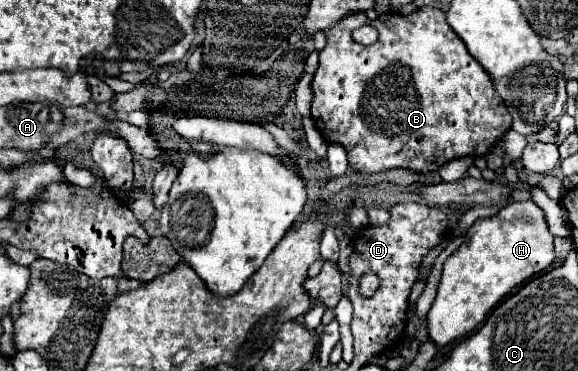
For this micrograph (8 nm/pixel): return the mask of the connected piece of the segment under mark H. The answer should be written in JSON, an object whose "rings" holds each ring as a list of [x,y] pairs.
{"rings":[[[532,201],[510,203],[488,219],[478,219],[466,233],[462,245],[446,259],[438,295],[428,311],[430,339],[446,345],[476,331],[494,305],[514,287],[554,261],[554,237],[544,219],[544,211]]]}

